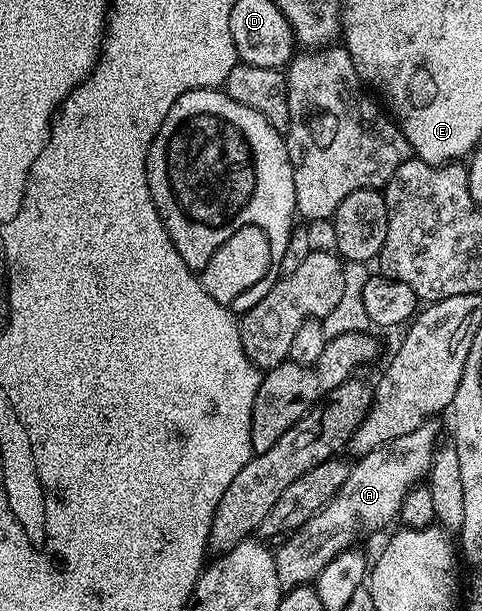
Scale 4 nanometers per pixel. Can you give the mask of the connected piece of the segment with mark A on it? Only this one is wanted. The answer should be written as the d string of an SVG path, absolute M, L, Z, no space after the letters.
M437 423L421 424L404 438L392 438L366 456L357 457L348 482L304 526L291 531L274 552L276 578L283 589L309 585L345 548L351 547L361 532L378 532L385 524L395 523L404 498L429 477L434 454L439 447Z

